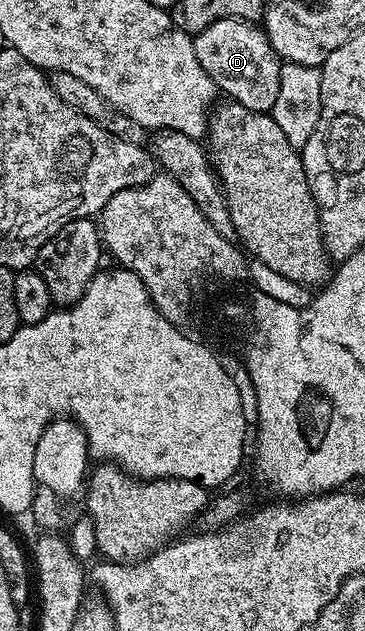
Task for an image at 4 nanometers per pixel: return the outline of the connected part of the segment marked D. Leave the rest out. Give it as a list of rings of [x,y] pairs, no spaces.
[[[241,18],[214,20],[214,24],[193,37],[192,43],[198,64],[206,68],[221,95],[259,114],[272,111],[274,100],[278,100],[282,60],[257,23],[243,22]]]

